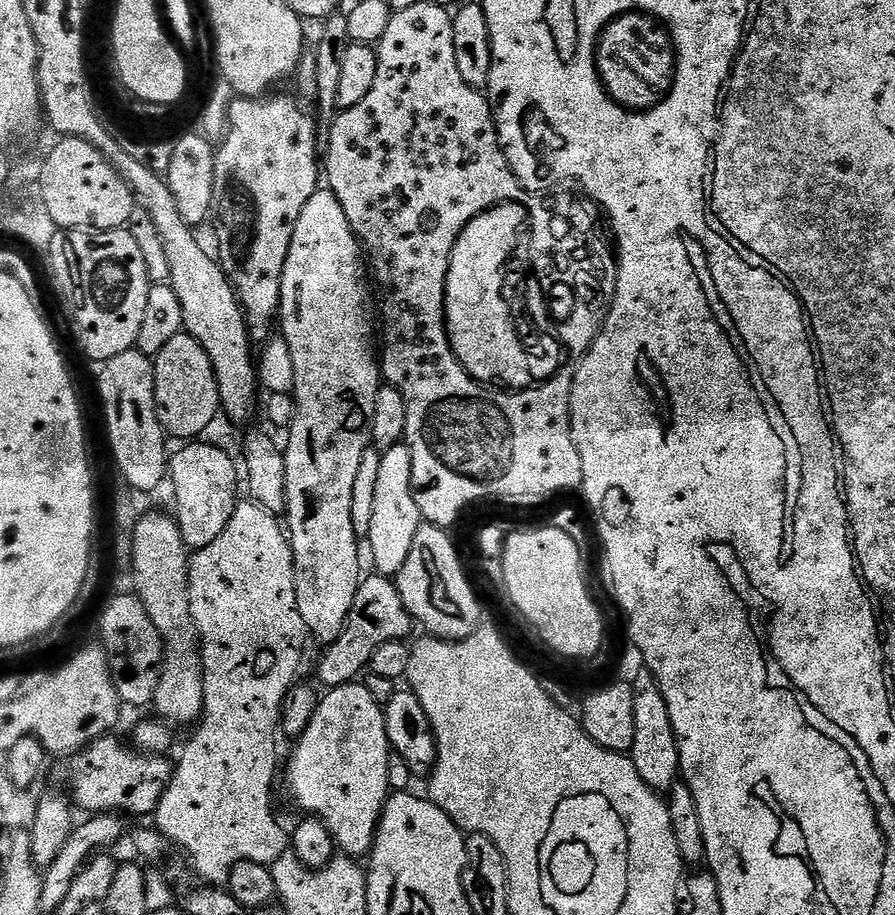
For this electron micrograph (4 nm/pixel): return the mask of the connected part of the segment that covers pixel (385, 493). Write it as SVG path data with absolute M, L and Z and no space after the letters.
M401 442L381 451L378 482L374 486L374 514L370 518L366 548L372 551L372 564L376 567L373 569L379 575L395 578L402 566L406 566L410 546L414 546L414 534L418 534L421 523L412 491L412 455L407 443Z

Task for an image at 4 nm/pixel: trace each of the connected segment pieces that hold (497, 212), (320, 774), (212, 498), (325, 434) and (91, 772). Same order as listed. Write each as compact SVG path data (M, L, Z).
M522 203L496 204L478 214L462 230L450 254L444 295L444 324L458 362L474 379L500 390L519 390L533 383L534 369L526 363L509 328L508 312L497 296L500 265L512 247L513 236L522 230Z
M353 682L325 691L319 697L314 714L306 730L295 741L296 749L288 760L288 792L292 800L309 817L318 819L327 826L343 855L353 858L367 857L372 851L372 841L380 813L388 801L390 789L386 782L386 766L390 745L386 734L384 708L370 694L363 683Z
M204 442L185 443L170 456L170 480L173 480L172 492L176 495L174 519L189 550L210 546L210 542L226 530L226 522L230 522L238 503L237 461L235 464L216 444L200 443Z
M317 190L310 202L302 206L302 214L298 214L298 226L294 226L294 238L286 254L278 328L284 331L281 332L282 338L286 346L290 346L290 358L294 358L296 383L296 417L291 428L287 429L288 444L284 448L286 535L292 546L296 571L298 614L302 614L309 637L317 640L320 646L332 644L342 634L362 579L362 544L354 530L352 517L354 478L358 475L362 454L366 454L372 444L374 398L378 398L378 390L382 387L378 348L372 345L374 308L368 305L368 284L370 288L370 276L360 241L348 224L342 202L338 202L330 190Z
M112 734L102 736L71 757L71 799L77 809L85 808L88 814L133 812L136 816L151 817L172 780L173 761L168 761L169 757L164 754L133 751L131 747L128 749L114 737Z

